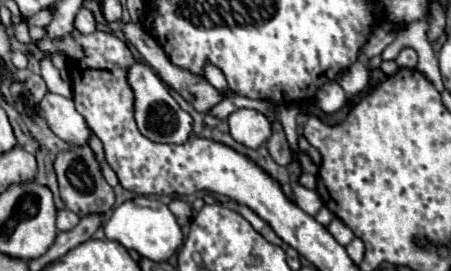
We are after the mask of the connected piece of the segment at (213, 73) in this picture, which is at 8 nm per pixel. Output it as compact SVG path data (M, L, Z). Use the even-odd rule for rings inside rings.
M205 64L205 66L203 66L203 74L205 74L205 78L207 78L217 90L225 90L225 88L227 88L227 80L225 80L223 72L221 72L217 66Z

